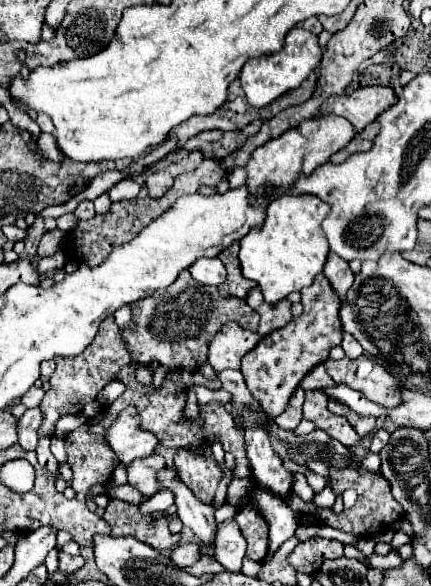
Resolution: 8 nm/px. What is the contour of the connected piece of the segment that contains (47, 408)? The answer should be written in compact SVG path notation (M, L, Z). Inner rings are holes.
M106 318L106 322L102 322L100 330L98 330L98 338L94 338L94 342L78 356L74 358L62 358L56 356L56 372L52 374L50 388L46 390L40 408L44 410L44 422L38 430L38 434L50 434L54 430L54 424L64 416L64 414L78 414L84 404L96 400L96 394L110 382L116 378L116 372L122 366L128 366L130 360L130 352L126 350L126 344L120 338L120 328L114 324L114 318Z

